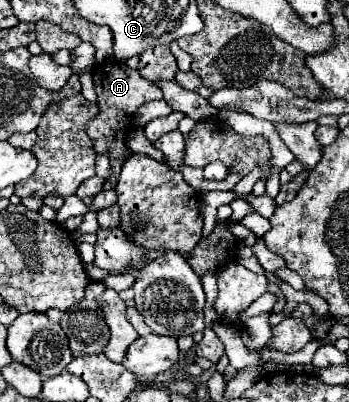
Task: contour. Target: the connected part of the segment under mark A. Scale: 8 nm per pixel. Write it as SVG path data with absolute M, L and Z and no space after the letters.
M111 61L111 63L101 63L93 69L93 83L95 91L99 95L99 115L93 119L93 123L87 129L87 135L91 137L95 151L107 151L111 159L115 157L127 157L131 151L125 145L127 131L129 131L129 119L137 113L137 109L155 99L163 99L163 93L159 85L143 79L137 69L127 67L123 61Z

